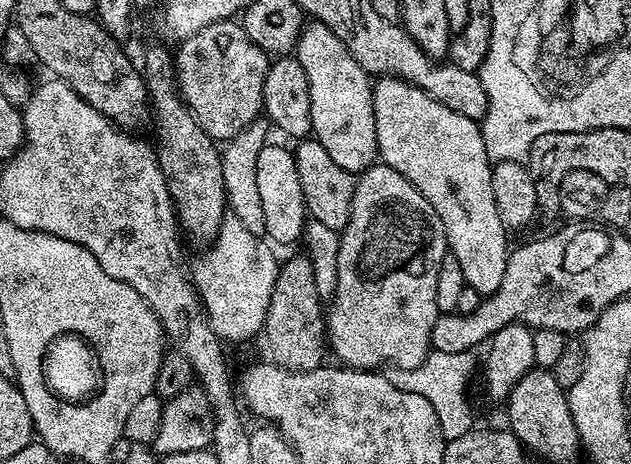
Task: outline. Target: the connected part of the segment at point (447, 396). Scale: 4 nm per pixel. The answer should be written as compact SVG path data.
M432 350L428 359L418 368L413 370L391 371L392 382L398 388L406 392L418 392L418 396L426 396L438 412L438 424L442 428L442 436L446 440L466 436L468 431L473 429L472 414L468 411L468 381L472 378L472 373L477 373L478 358L471 350L466 352L438 352Z

